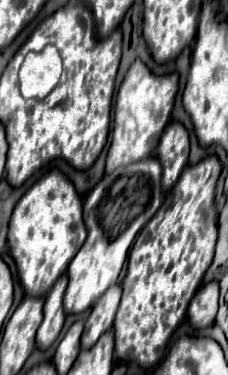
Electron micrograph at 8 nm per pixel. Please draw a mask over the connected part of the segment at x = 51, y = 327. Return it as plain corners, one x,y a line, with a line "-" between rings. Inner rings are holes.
62,275
56,285
50,289
50,293
46,295
46,303
44,303
44,321
36,333
36,347
40,351
46,351
60,335
62,327
64,327
64,307
62,307
62,299
68,287
68,277

